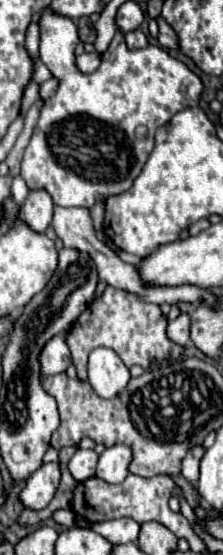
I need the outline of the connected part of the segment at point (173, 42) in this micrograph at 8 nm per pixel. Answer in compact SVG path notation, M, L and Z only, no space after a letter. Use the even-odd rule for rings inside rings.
M158 17L156 21L158 21L158 29L160 29L160 31L158 31L158 41L160 41L160 45L166 47L166 49L178 49L178 39L176 39L174 29L166 23L164 17Z

